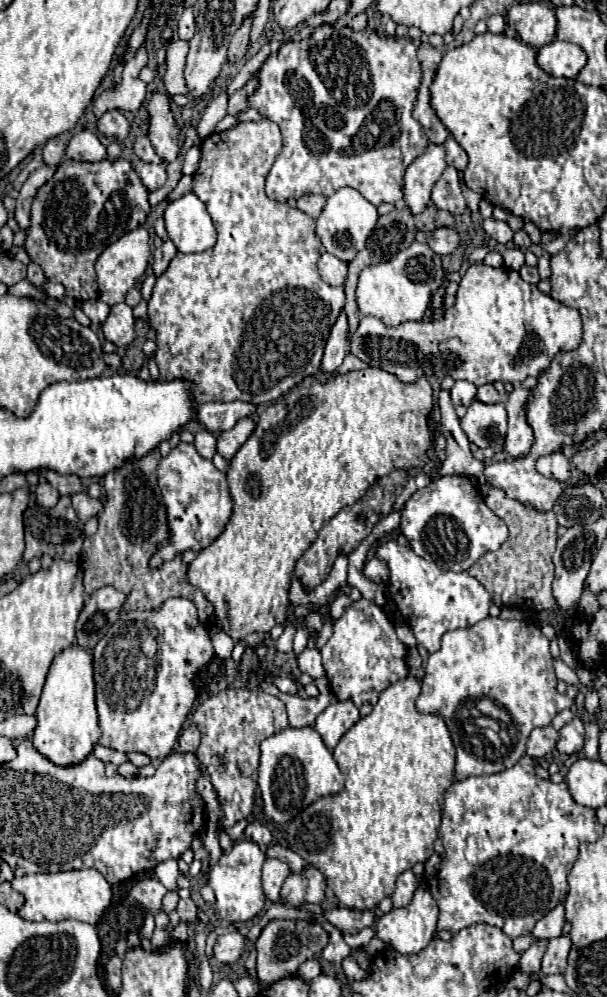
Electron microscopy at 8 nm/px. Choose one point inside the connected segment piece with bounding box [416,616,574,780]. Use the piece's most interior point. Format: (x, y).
(508, 661)

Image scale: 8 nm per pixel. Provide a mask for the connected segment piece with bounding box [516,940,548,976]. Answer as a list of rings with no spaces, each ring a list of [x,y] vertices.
[[[538,940],[536,944],[532,944],[532,946],[520,956],[520,964],[516,964],[516,970],[518,970],[518,972],[524,972],[524,974],[528,974],[528,976],[538,974],[538,972],[540,972],[540,960],[542,960],[542,954],[544,954],[546,944],[548,944],[548,942],[544,942],[544,940]]]

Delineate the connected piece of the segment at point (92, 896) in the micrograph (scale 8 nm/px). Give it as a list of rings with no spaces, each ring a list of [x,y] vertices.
[[[82,868],[82,870],[56,872],[56,874],[28,874],[22,878],[14,878],[12,888],[24,894],[26,898],[18,914],[34,922],[82,920],[88,924],[96,924],[112,902],[112,886],[96,868]]]

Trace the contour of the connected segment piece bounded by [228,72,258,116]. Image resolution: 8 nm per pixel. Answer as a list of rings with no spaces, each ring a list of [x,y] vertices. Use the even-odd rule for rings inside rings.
[[[254,72],[250,76],[250,80],[230,96],[230,102],[228,102],[228,114],[232,116],[238,116],[240,112],[244,112],[248,108],[248,96],[252,96],[252,92],[258,88],[258,72]]]

